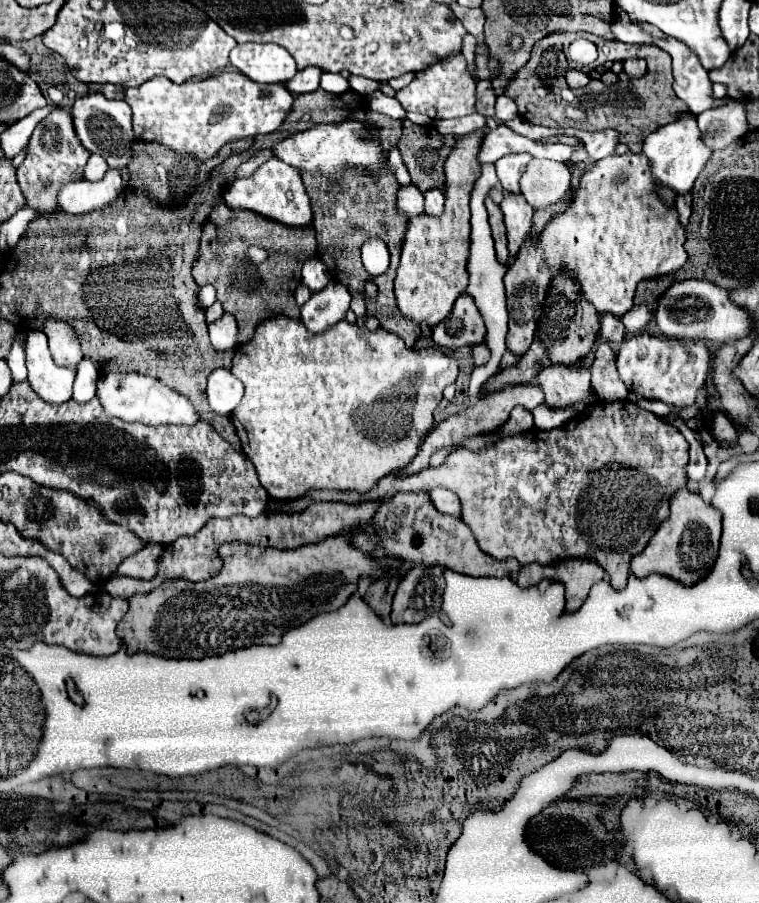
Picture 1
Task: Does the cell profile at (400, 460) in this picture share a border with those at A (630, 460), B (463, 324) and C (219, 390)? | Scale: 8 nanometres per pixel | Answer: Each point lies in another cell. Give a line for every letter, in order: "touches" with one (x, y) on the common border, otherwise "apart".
A: touches (377, 482)
B: touches (440, 347)
C: touches (243, 389)

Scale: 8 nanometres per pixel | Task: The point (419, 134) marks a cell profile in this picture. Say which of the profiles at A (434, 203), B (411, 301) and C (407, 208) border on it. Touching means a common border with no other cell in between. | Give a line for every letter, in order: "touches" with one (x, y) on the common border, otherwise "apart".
A: touches (433, 188)
B: touches (444, 163)
C: touches (417, 187)

